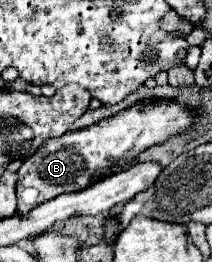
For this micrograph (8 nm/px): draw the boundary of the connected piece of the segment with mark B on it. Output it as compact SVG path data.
M160 98L160 100L146 100L134 104L116 116L104 118L98 124L92 124L82 130L66 132L58 140L48 140L38 148L30 158L26 158L20 166L18 182L16 182L16 196L18 196L18 214L28 214L38 204L56 198L64 192L74 192L88 188L94 176L102 176L112 168L122 168L128 162L136 160L140 152L148 150L150 146L164 144L168 138L176 134L188 132L196 122L196 112L176 98Z

